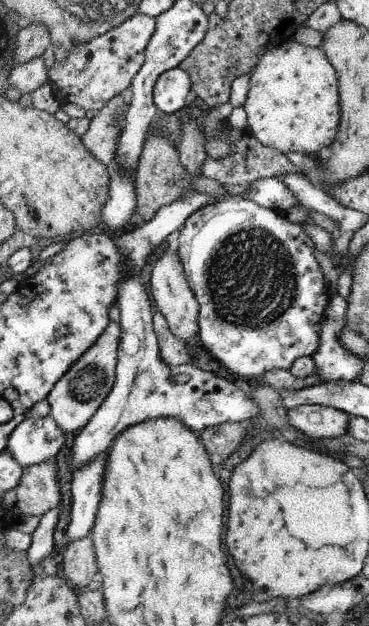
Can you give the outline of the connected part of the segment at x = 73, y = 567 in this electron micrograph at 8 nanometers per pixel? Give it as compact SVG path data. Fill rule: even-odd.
M90 535L68 543L62 566L65 579L76 585L76 588L92 586L98 578L99 570Z

